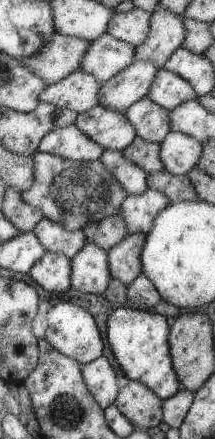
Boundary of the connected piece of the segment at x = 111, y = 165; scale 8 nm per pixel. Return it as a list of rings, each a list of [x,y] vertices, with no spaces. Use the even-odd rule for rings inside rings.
[[[104,150],[99,161],[128,195],[139,195],[149,189],[147,187],[149,174],[133,162],[126,160],[122,153]]]

